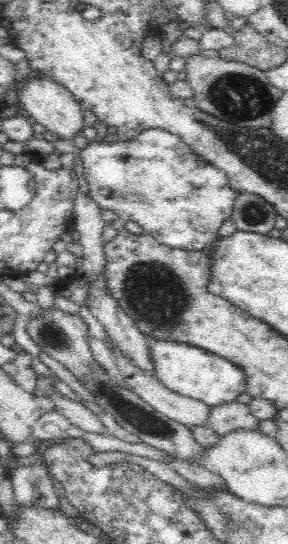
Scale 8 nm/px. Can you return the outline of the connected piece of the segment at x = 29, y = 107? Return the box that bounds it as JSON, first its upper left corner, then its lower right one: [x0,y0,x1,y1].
[18,78,84,139]

